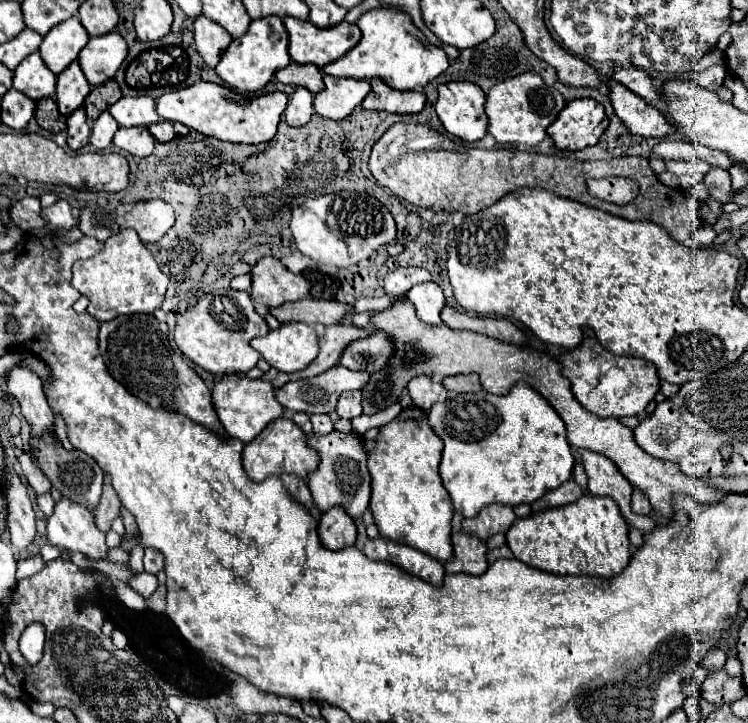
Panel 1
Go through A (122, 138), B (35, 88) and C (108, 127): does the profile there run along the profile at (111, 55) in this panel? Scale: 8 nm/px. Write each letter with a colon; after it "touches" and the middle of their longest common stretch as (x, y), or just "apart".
A: apart
B: apart
C: apart

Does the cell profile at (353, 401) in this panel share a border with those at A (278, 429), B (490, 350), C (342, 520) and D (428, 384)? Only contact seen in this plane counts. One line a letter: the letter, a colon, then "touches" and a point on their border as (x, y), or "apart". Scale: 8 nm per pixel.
A: apart
B: touches (361, 401)
C: apart
D: apart

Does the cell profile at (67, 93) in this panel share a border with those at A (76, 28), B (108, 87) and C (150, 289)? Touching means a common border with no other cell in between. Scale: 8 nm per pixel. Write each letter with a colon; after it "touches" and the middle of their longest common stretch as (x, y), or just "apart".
A: touches (66, 67)
B: touches (85, 96)
C: apart

